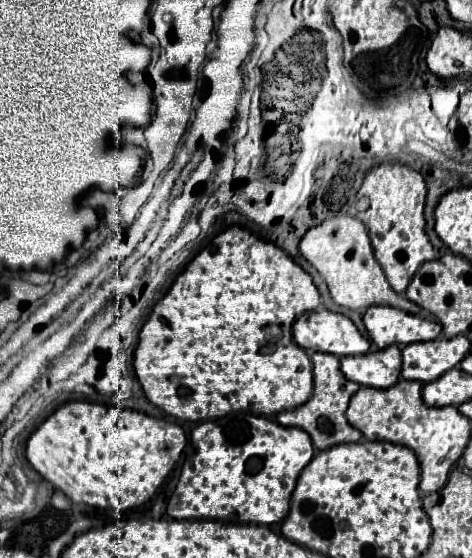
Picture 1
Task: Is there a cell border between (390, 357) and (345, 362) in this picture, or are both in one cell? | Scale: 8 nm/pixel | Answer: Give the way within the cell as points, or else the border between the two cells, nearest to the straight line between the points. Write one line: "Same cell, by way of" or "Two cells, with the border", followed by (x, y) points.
Same cell, by way of (372, 359), (359, 374)

